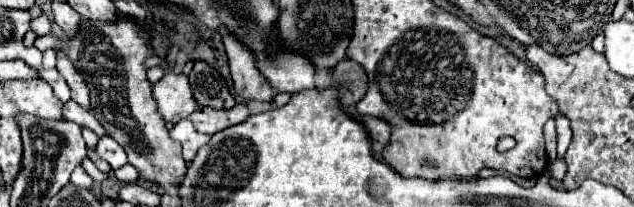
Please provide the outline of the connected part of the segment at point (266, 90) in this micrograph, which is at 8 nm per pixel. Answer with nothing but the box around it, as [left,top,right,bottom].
[221,31,275,103]

